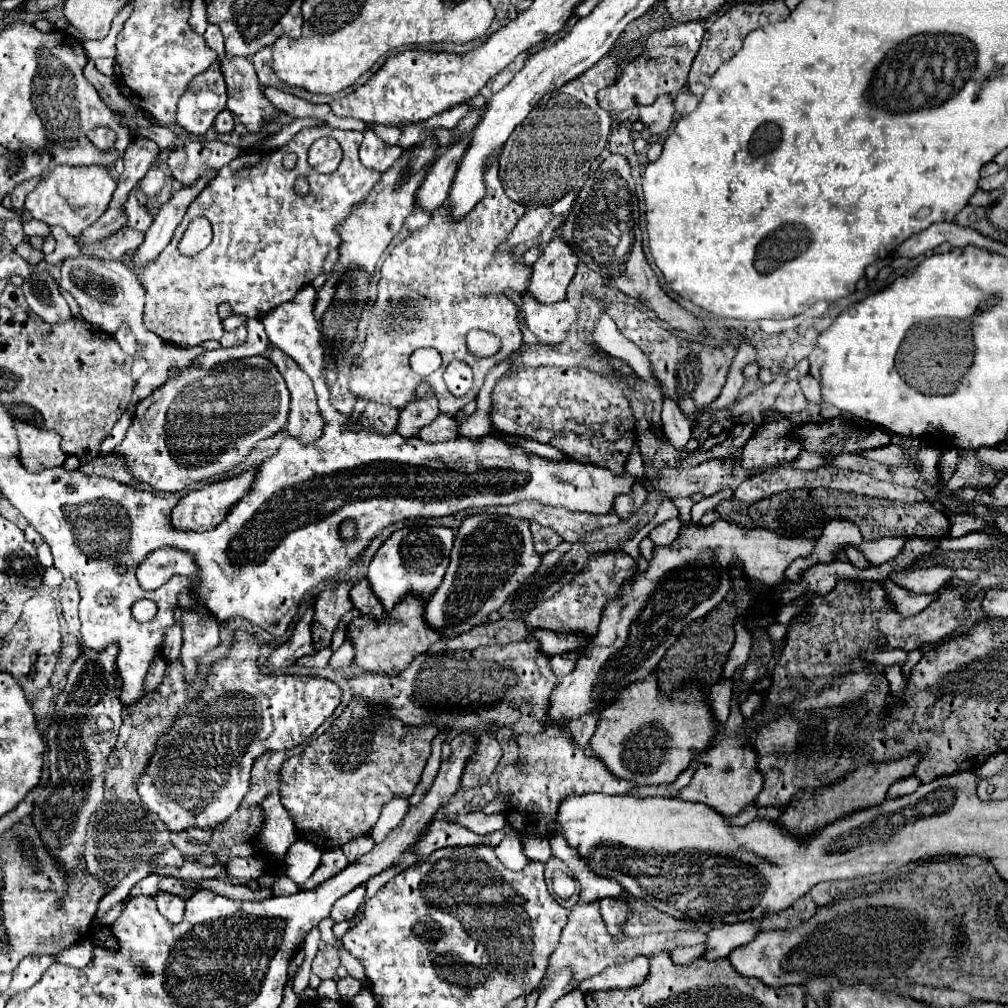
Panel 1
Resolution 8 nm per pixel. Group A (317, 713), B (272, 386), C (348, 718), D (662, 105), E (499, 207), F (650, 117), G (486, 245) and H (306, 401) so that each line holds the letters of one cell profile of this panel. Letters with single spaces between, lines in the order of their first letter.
A
B
C
D F
E G
H

